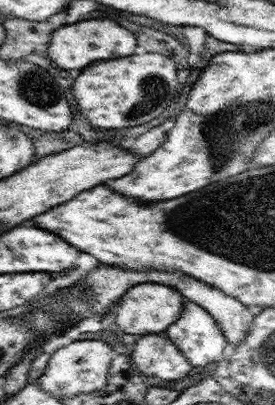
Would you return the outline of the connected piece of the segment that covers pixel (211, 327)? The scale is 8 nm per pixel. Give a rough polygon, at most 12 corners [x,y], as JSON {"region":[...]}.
{"region":[[192,301],[164,334],[192,366],[220,361],[228,345]]}

